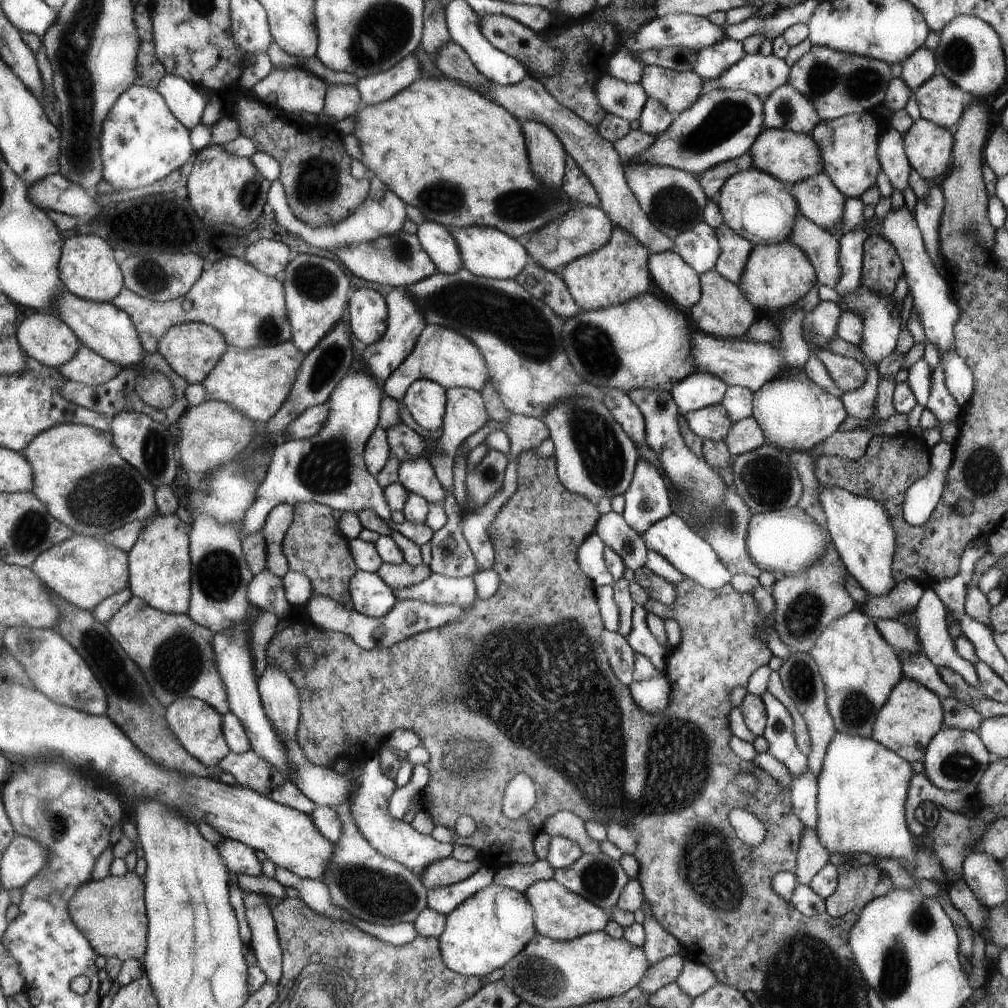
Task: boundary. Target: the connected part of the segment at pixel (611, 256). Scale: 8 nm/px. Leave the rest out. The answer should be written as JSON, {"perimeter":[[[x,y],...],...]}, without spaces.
{"perimeter":[[[615,226],[612,238],[604,247],[589,255],[580,256],[558,272],[566,283],[572,298],[584,312],[626,304],[636,296],[645,295],[653,282],[649,271],[650,250],[628,229]]]}

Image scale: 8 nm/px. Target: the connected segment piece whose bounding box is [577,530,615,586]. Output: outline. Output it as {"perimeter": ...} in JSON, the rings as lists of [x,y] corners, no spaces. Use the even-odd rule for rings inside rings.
{"perimeter":[[[595,530],[578,551],[577,560],[590,580],[594,580],[594,584],[598,586],[611,585],[615,580],[604,561],[604,545]]]}

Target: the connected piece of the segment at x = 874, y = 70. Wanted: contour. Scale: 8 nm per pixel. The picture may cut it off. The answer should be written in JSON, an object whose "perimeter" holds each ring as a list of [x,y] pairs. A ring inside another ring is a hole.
{"perimeter":[[[813,45],[792,65],[789,83],[814,102],[821,120],[832,120],[852,113],[876,110],[881,106],[886,90],[894,78],[890,67],[885,61],[873,57],[838,52],[826,45]]]}

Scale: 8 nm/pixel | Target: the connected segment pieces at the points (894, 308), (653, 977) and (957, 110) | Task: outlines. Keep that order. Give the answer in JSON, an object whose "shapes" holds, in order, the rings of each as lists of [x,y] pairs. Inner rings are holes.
{"shapes":[[[[862,281],[858,284],[858,288],[856,288],[856,292],[852,292],[852,294],[844,294],[844,296],[840,296],[838,292],[836,292],[835,288],[830,288],[826,285],[819,285],[820,290],[818,291],[819,297],[822,301],[832,301],[838,303],[840,302],[848,308],[848,311],[854,314],[860,314],[860,316],[864,316],[863,320],[863,331],[862,334],[862,344],[860,344],[860,350],[864,352],[864,360],[861,362],[868,368],[869,364],[874,364],[876,368],[880,366],[880,360],[882,358],[886,358],[886,356],[890,356],[894,349],[896,349],[896,344],[898,340],[898,335],[900,332],[900,324],[902,324],[902,318],[900,318],[900,306],[898,306],[898,302],[892,298],[892,296],[878,296],[874,290],[866,290],[864,286],[862,286]]],[[[683,953],[672,954],[660,962],[650,965],[649,972],[638,984],[638,988],[641,988],[642,992],[646,992],[646,994],[652,994],[666,984],[674,982],[684,968],[684,959]]],[[[938,73],[915,91],[921,118],[950,129],[964,112],[964,92],[948,77]]]]}

